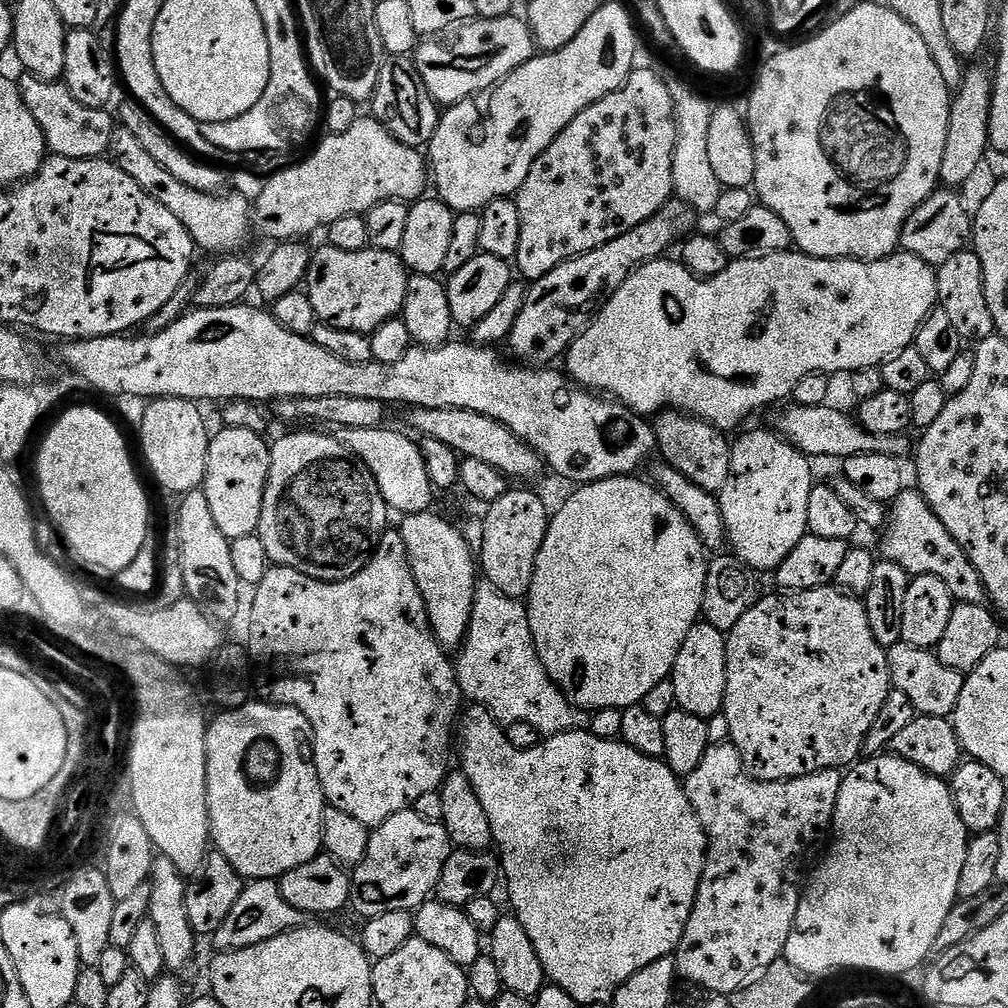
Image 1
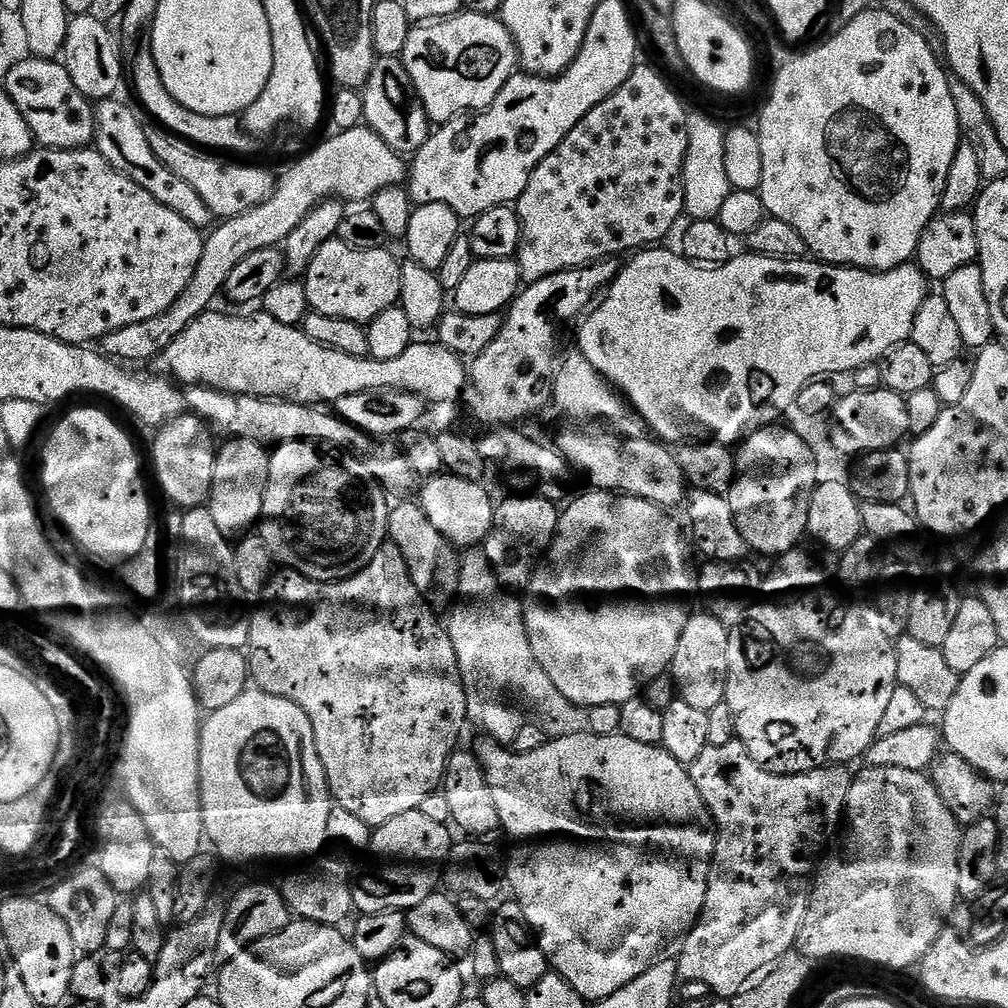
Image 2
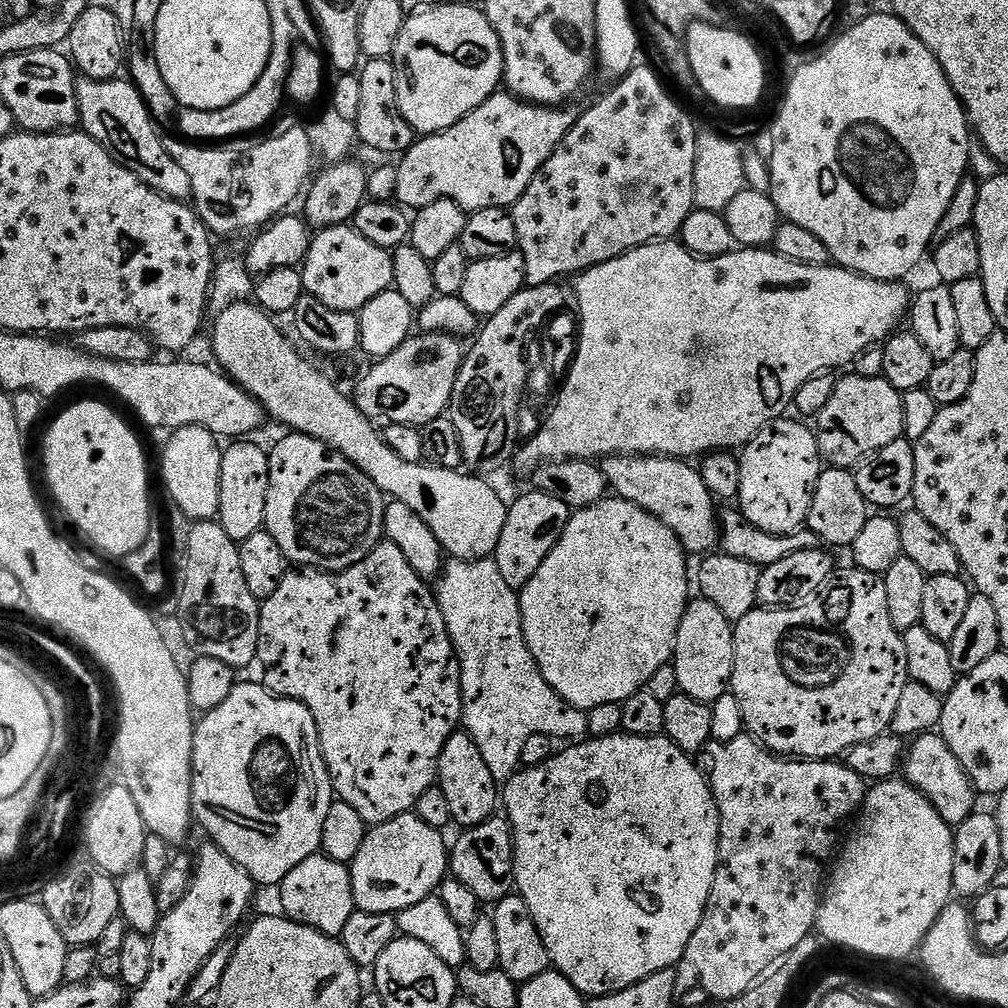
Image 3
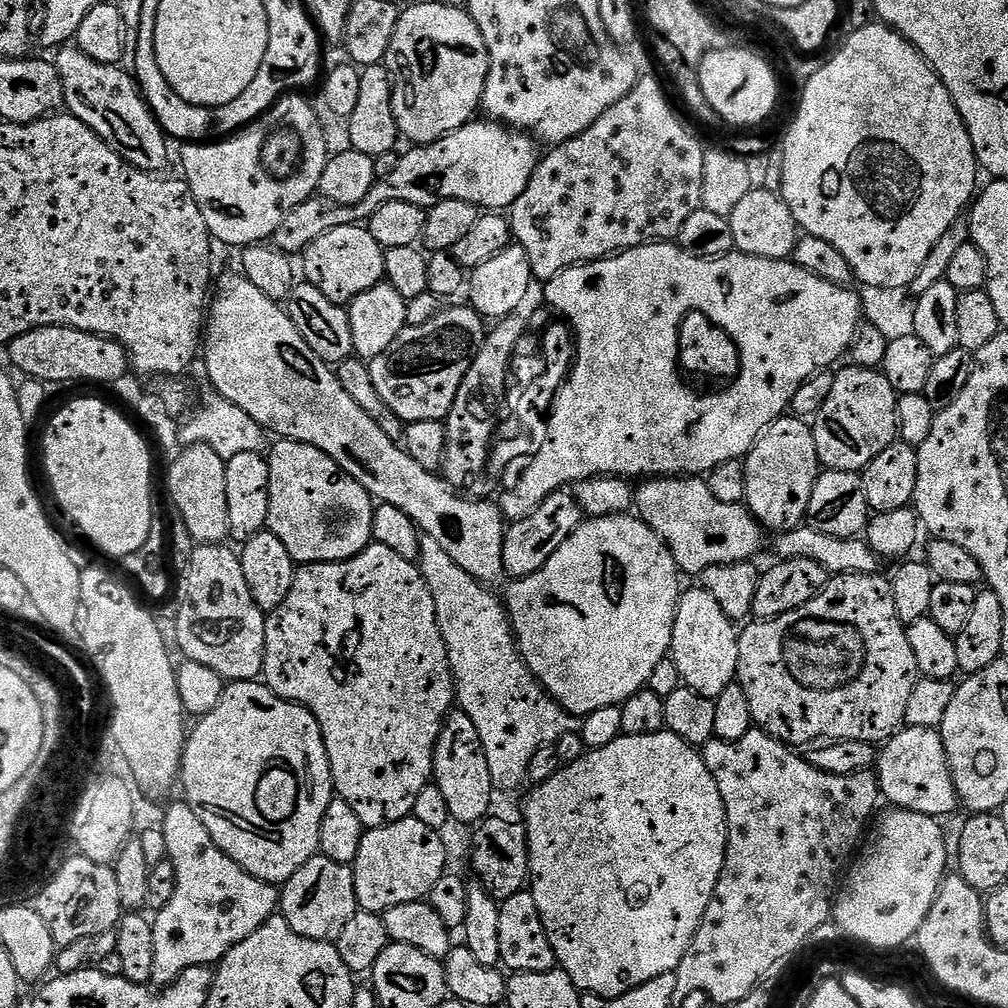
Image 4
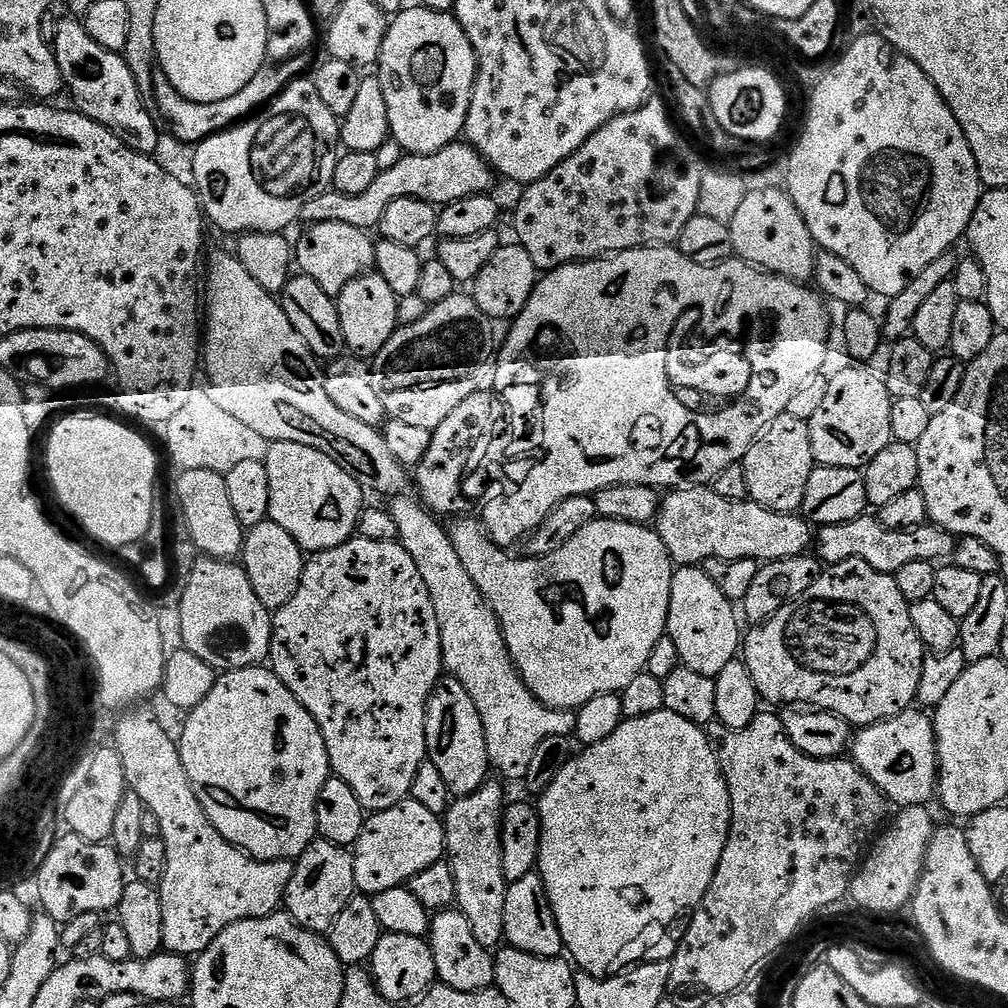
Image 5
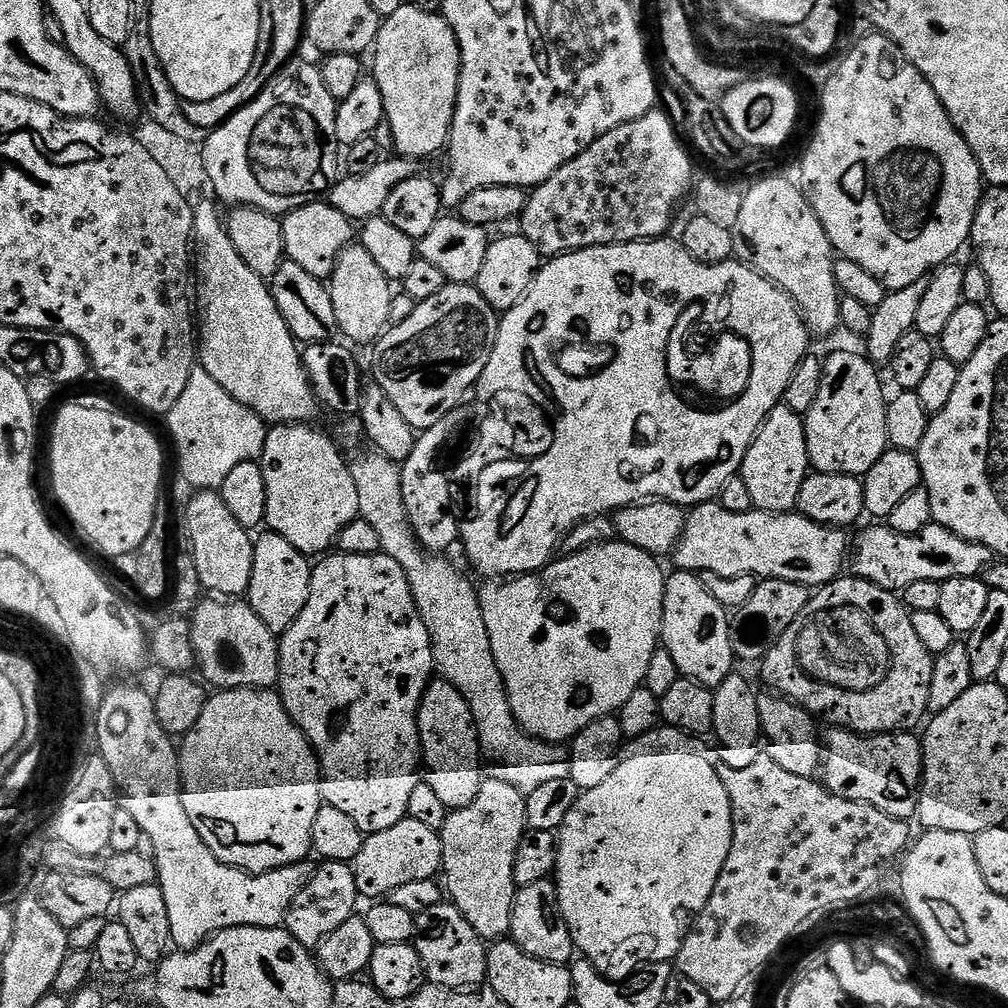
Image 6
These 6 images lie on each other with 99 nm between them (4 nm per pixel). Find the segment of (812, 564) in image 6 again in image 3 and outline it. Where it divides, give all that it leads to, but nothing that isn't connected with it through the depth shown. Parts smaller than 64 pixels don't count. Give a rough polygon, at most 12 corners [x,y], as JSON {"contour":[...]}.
{"contour":[[607,457],[619,499],[670,526],[685,553],[718,544],[718,504],[691,463]]}

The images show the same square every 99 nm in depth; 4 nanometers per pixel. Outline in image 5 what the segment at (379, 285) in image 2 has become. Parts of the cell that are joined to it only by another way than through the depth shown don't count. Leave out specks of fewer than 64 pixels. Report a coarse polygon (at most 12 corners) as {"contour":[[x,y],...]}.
{"contour":[[324,218],[294,240],[299,271],[329,290],[374,264],[374,240]]}

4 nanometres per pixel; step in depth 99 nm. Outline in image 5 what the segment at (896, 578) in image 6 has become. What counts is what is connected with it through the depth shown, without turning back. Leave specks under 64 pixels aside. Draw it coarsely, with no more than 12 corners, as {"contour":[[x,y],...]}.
{"contour":[[875,515],[825,524],[814,548],[825,565],[861,560],[894,574],[953,555],[935,526],[891,532]]}

